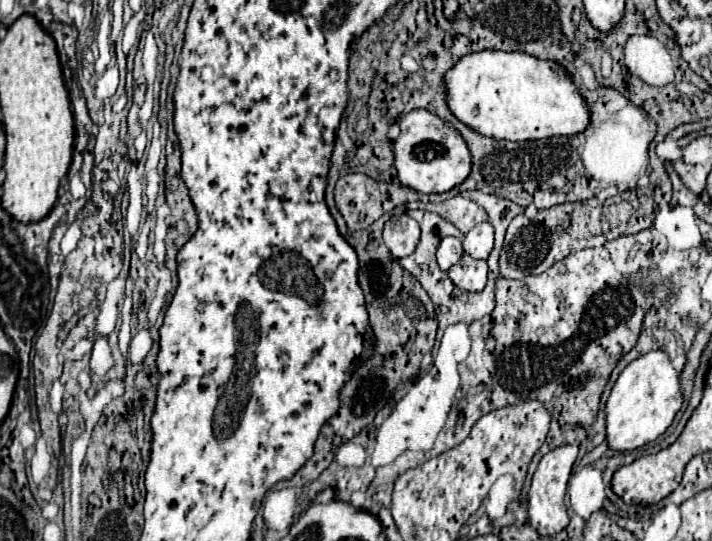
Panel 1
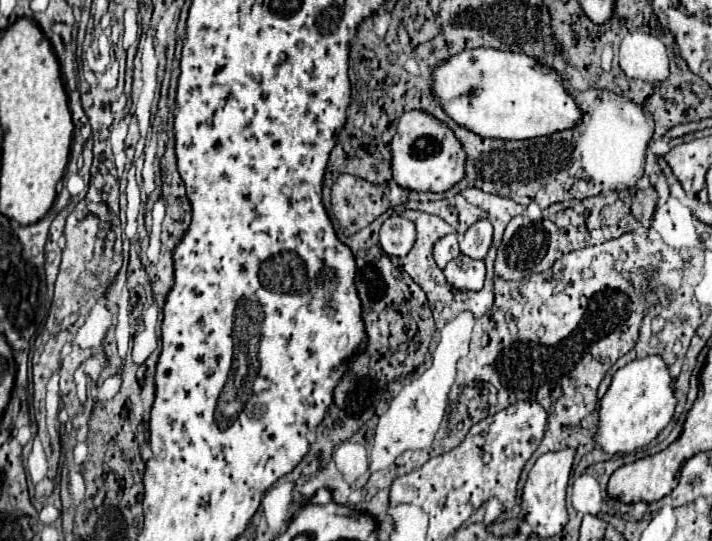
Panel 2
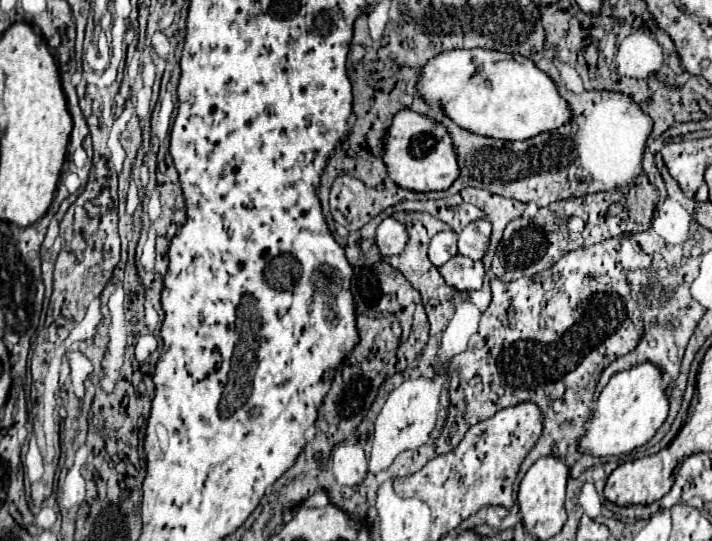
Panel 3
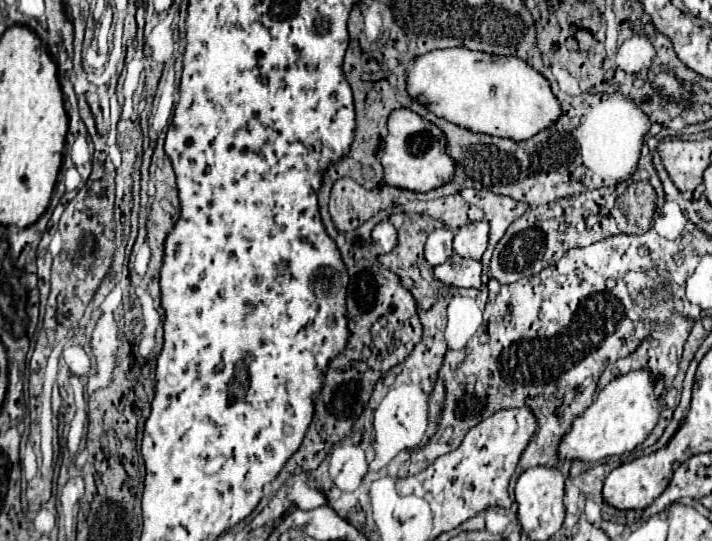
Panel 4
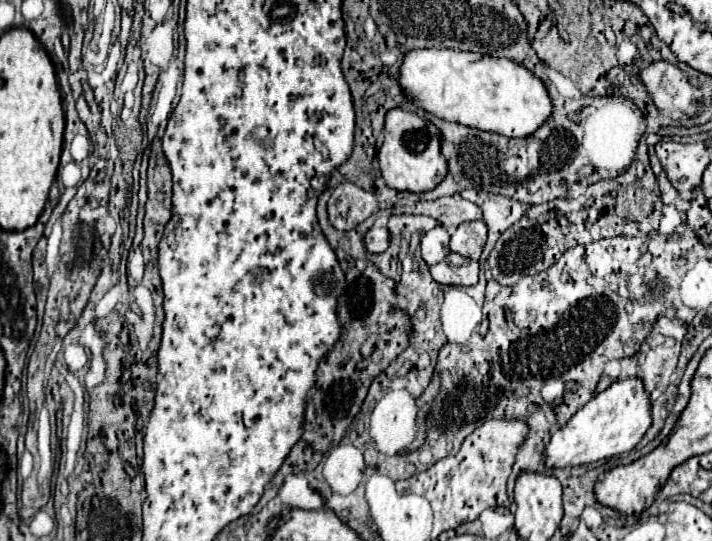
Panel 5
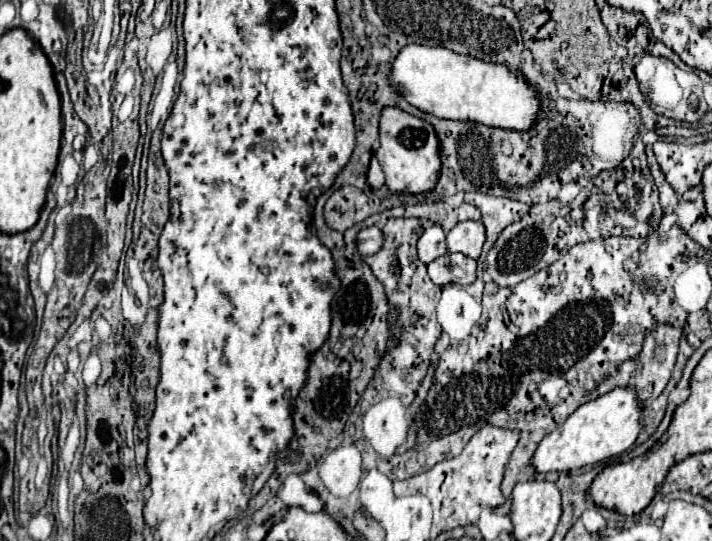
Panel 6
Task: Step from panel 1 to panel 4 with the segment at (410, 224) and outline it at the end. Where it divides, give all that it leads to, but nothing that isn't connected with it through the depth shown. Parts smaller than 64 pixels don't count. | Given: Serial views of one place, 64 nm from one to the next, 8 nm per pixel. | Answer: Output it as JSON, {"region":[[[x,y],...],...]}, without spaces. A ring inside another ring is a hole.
{"region":[[[388,220],[374,226],[372,246],[374,246],[376,254],[388,254],[396,246],[396,228]]]}

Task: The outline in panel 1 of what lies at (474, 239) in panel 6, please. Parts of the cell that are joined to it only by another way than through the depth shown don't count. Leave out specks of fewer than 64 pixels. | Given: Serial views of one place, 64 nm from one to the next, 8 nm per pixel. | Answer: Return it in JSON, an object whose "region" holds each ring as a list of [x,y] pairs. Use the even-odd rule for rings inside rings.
{"region":[[[488,222],[476,224],[462,240],[462,248],[468,256],[476,260],[486,260],[494,246],[494,228]]]}

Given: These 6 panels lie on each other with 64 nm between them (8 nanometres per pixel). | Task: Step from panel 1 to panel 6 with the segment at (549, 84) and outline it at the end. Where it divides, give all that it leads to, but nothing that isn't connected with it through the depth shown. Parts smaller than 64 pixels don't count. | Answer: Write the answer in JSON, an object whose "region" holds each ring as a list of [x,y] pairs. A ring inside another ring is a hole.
{"region":[[[406,44],[400,48],[398,56],[392,62],[392,70],[388,74],[390,86],[412,106],[416,106],[422,112],[434,114],[438,118],[448,120],[474,120],[484,126],[496,126],[496,128],[508,128],[508,130],[528,130],[540,112],[540,100],[538,92],[530,88],[520,76],[514,72],[508,72],[504,64],[488,64],[470,56],[460,56],[448,48],[432,48],[422,44]]]}

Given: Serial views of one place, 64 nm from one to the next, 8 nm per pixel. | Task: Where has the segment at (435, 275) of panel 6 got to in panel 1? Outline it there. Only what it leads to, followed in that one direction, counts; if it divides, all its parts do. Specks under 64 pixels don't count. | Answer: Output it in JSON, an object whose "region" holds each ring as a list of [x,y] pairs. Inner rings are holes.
{"region":[[[464,254],[460,262],[448,270],[448,278],[466,292],[482,292],[486,286],[486,274],[486,260],[472,260],[468,254]]]}

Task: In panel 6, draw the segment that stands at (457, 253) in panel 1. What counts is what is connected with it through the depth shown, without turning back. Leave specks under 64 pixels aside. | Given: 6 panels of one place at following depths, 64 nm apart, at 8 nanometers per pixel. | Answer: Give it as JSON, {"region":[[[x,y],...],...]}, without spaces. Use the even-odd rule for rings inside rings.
{"region":[[[438,224],[430,226],[428,230],[424,230],[424,234],[418,240],[418,260],[424,262],[424,264],[430,264],[438,256],[446,254],[444,238],[446,238],[446,234]]]}

